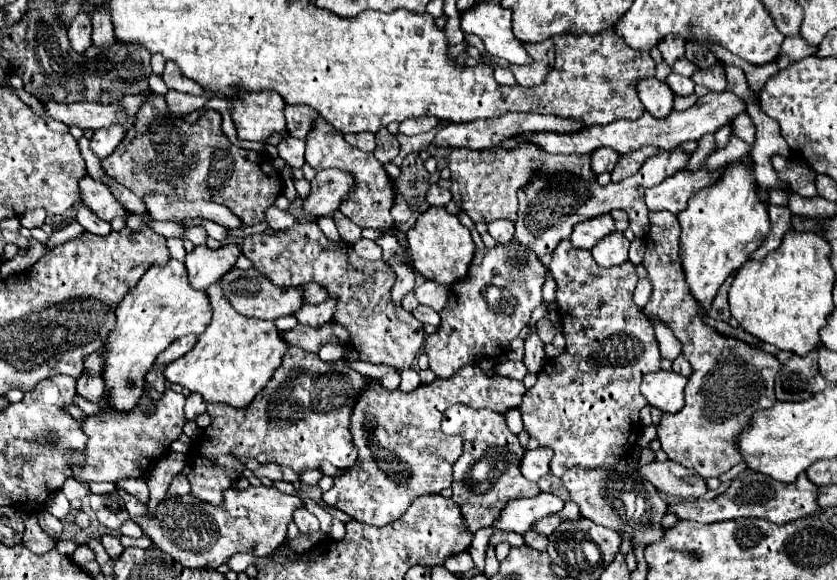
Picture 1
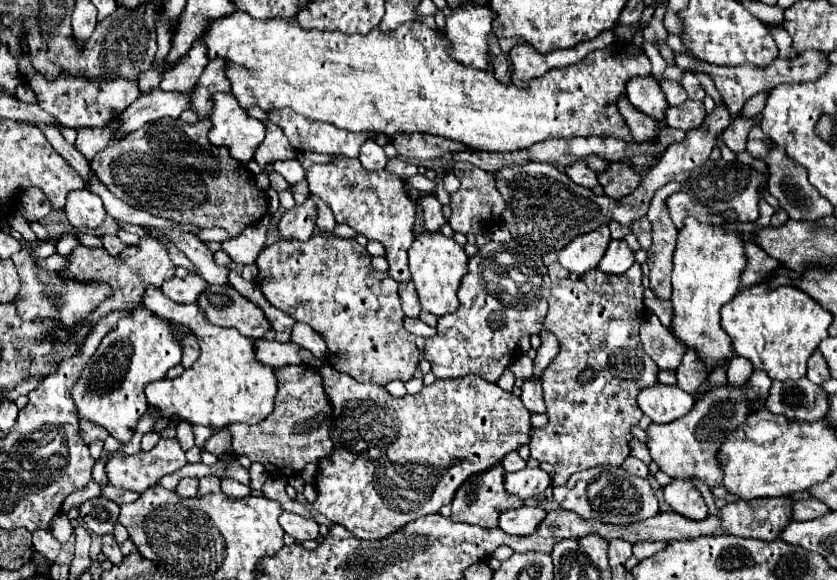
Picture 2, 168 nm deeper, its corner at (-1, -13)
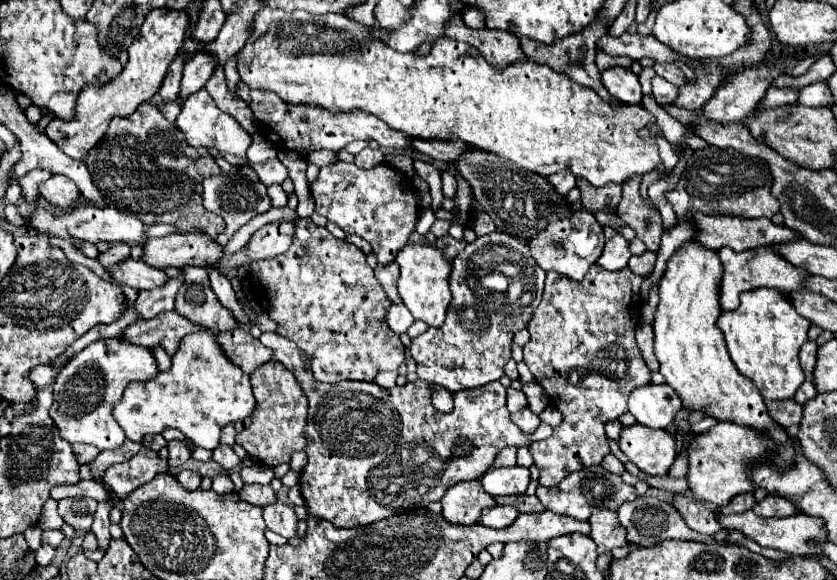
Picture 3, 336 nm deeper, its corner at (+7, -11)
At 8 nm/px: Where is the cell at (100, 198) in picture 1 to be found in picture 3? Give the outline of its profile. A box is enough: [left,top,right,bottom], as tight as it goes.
[39,174,79,212]

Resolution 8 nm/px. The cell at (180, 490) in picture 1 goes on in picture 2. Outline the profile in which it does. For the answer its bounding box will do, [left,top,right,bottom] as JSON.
[175,478,197,498]

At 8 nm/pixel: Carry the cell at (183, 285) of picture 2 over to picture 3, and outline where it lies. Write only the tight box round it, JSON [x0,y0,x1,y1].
[107,258,167,290]

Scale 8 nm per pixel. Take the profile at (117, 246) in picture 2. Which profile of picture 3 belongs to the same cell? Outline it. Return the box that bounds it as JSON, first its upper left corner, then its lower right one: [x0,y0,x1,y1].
[113,332,255,450]

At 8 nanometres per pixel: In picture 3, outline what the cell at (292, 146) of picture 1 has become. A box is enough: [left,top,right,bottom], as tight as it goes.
[251,158,287,186]

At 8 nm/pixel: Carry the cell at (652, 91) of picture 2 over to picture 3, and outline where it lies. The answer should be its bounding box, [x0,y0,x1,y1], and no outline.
[601,68,641,104]

